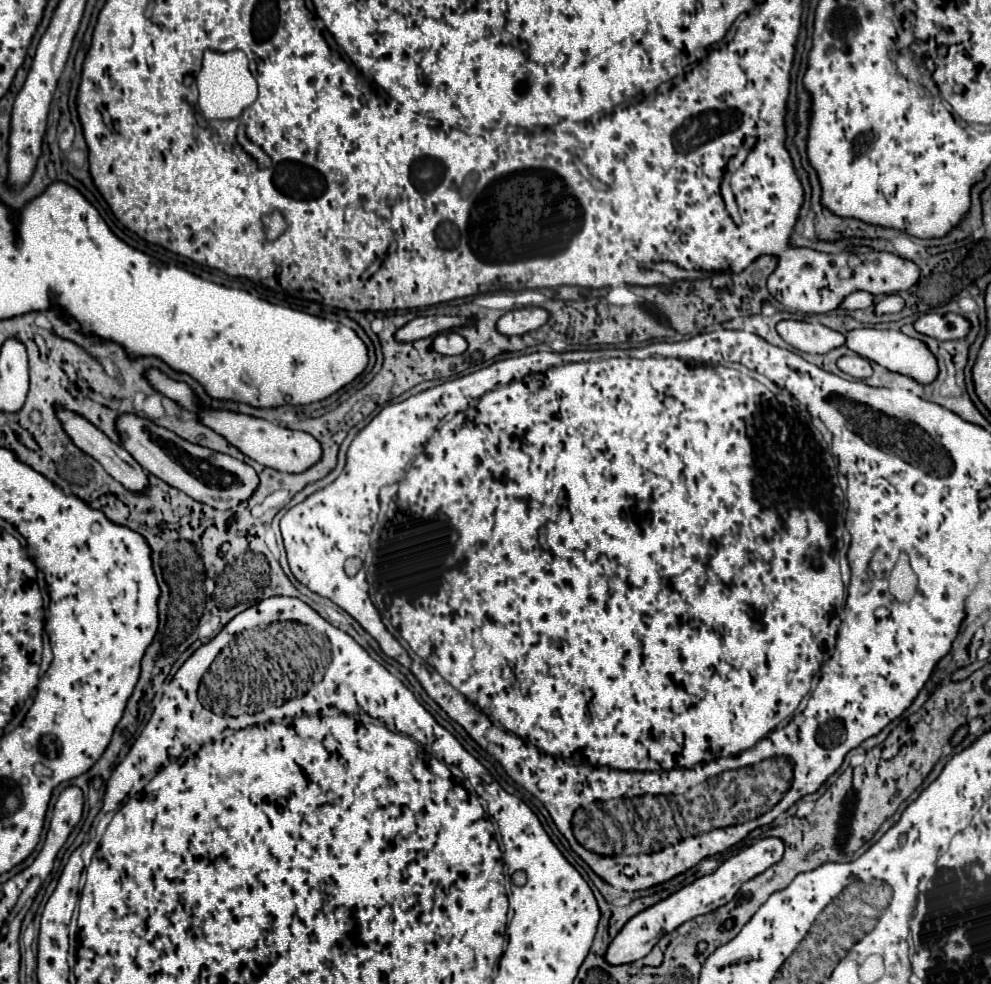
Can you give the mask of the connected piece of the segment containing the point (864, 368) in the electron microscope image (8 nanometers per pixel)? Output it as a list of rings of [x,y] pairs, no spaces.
[[[850,355],[850,357],[840,357],[838,359],[838,369],[848,373],[850,377],[856,379],[868,379],[872,375],[872,367],[870,361],[860,357],[860,355]]]

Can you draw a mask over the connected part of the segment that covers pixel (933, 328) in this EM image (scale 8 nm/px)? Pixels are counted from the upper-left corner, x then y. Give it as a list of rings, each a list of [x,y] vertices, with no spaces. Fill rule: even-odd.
[[[928,313],[928,315],[922,315],[914,323],[914,327],[916,331],[940,341],[964,339],[970,333],[970,321],[958,313],[946,313],[946,315]]]

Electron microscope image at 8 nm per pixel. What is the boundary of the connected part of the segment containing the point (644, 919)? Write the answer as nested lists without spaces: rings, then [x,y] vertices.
[[[764,837],[756,843],[752,843],[750,847],[742,849],[740,853],[736,853],[736,857],[730,857],[728,861],[724,861],[714,873],[696,879],[694,883],[690,883],[690,885],[682,887],[680,891],[676,891],[674,895],[666,897],[664,901],[660,901],[660,903],[648,907],[646,911],[638,913],[636,917],[632,917],[608,945],[606,961],[610,965],[628,965],[628,963],[634,963],[634,961],[646,957],[662,935],[674,931],[676,927],[680,927],[684,921],[688,921],[692,917],[698,917],[698,915],[704,915],[704,913],[710,913],[710,911],[722,907],[736,895],[736,891],[740,889],[740,885],[744,881],[760,875],[770,865],[778,863],[782,859],[782,855],[784,855],[784,841],[780,837]]]

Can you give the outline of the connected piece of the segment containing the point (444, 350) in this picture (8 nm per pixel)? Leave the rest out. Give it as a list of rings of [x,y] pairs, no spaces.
[[[444,331],[434,339],[434,349],[440,355],[460,355],[466,351],[466,347],[468,347],[466,339],[456,331]]]

